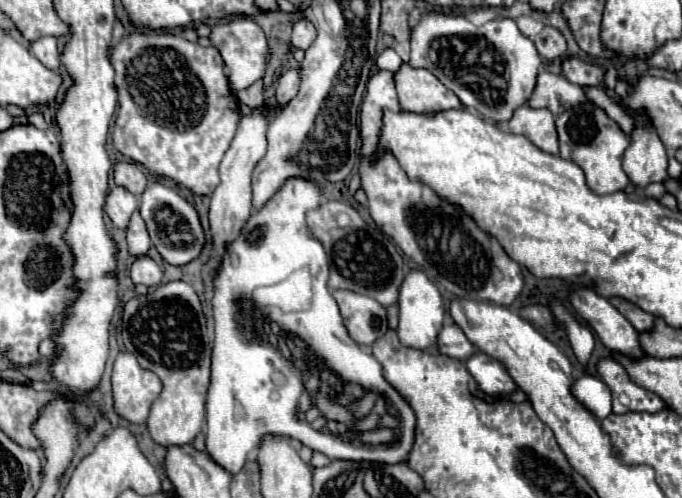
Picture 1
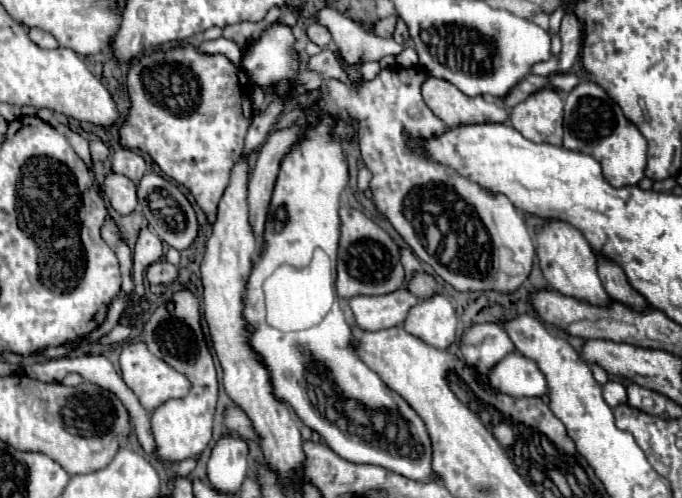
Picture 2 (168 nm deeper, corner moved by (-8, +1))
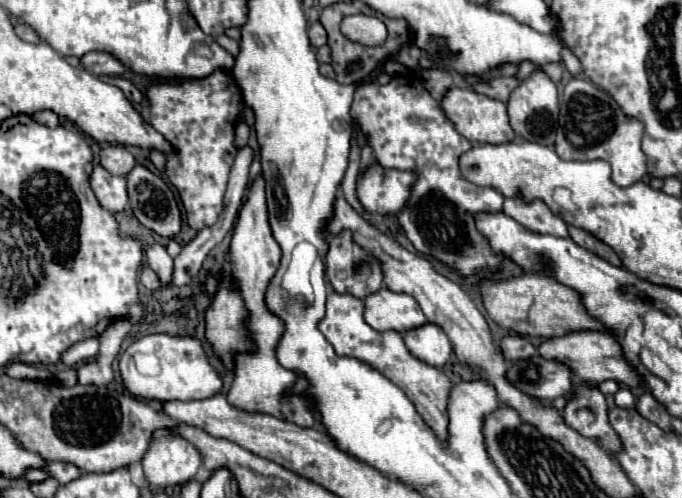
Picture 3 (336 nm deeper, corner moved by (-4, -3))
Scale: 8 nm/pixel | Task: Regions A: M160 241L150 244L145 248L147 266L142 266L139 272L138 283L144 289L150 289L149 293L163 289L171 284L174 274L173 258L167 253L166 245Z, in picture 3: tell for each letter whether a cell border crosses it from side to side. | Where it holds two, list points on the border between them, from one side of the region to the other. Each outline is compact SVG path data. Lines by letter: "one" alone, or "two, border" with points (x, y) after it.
A: two, border (147, 266), (155, 272), (155, 275), (165, 286)

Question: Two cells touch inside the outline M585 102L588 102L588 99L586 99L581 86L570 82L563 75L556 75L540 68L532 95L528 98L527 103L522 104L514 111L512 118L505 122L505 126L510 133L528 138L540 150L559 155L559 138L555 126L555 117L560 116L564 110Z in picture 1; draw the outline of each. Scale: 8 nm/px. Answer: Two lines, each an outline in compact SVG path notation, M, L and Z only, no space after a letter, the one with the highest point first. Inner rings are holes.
M540 68L536 85L527 104L535 109L546 108L555 117L577 104L588 102L581 86L575 85L563 75L556 75Z
M522 104L510 120L505 122L510 133L522 135L549 154L559 155L559 138L555 116L546 108L532 108Z

